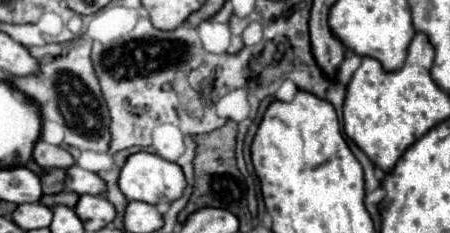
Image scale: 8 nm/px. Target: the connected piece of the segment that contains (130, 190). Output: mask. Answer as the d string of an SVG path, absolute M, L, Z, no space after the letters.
M138 152L138 154L132 154L126 162L126 166L122 168L118 186L128 200L140 200L146 204L160 204L160 202L170 204L182 196L182 192L186 188L186 178L184 178L182 168L176 162L164 160L150 152Z

